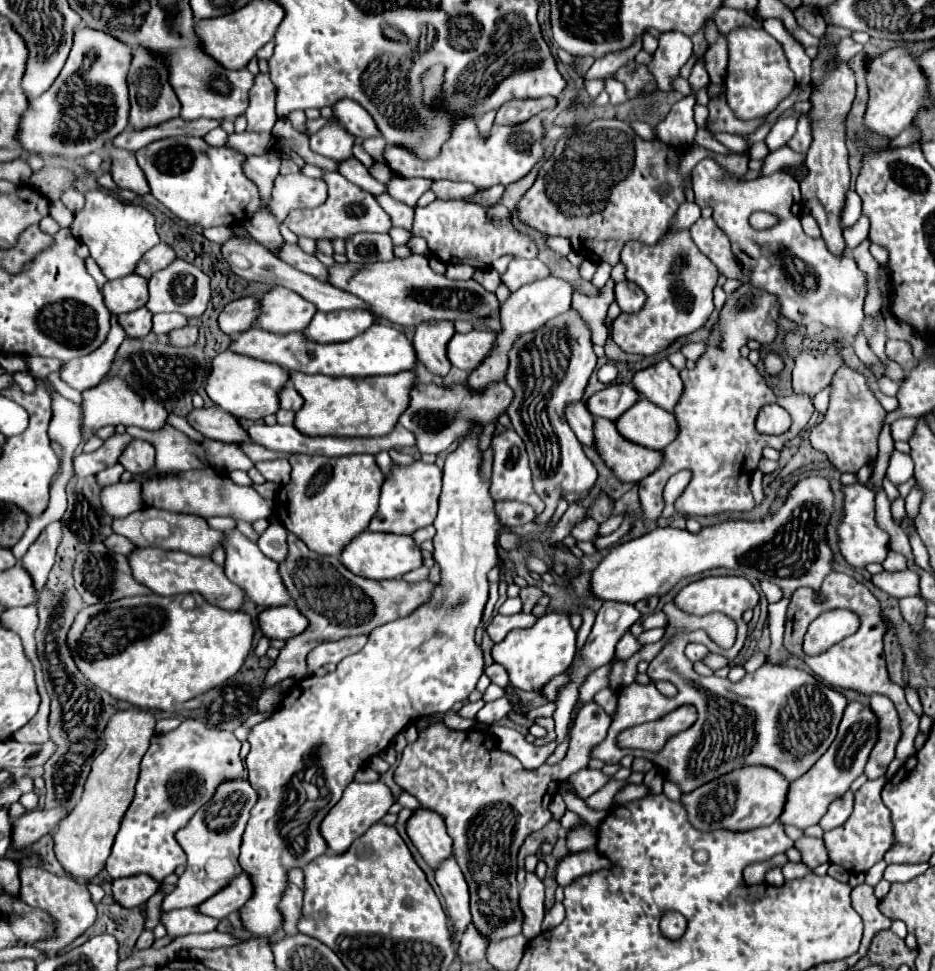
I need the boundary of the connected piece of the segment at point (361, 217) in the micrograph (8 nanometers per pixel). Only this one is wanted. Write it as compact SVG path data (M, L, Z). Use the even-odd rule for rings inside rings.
M325 172L325 180L329 186L329 198L325 204L313 208L313 210L291 210L285 218L285 224L297 234L297 236L309 236L309 238L347 238L357 232L389 232L391 218L389 214L377 204L375 196L367 190L351 184L341 174Z

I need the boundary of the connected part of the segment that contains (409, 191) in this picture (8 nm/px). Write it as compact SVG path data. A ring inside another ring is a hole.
M394 177L387 182L388 194L393 196L396 200L399 200L411 207L416 207L416 203L419 200L419 196L423 192L427 192L431 188L431 180L425 180L425 178L415 178L415 180L405 180L405 178Z

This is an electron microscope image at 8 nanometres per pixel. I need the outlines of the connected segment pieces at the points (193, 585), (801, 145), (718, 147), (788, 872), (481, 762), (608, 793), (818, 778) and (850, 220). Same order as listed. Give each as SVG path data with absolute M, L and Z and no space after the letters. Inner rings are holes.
M137 548L129 556L129 564L133 568L133 576L159 596L199 592L211 604L217 604L219 608L225 608L225 610L239 610L247 602L245 590L233 584L225 576L223 566L215 564L209 556L193 556L187 552L173 552L173 550L161 550L161 548Z
M801 114L801 116L799 116L799 124L797 124L797 132L795 132L795 136L787 142L787 146L789 146L791 150L795 150L795 152L805 154L805 152L809 150L811 140L813 140L813 136L811 136L811 132L809 132L809 118L807 118L807 114Z
M699 130L695 142L699 142L701 146L711 148L713 152L725 152L725 154L731 154L731 150L727 150L723 144L719 144L717 140L713 140L713 138L711 138L711 132L707 132L707 130Z
M785 864L783 866L783 876L787 880L791 880L791 878L803 878L807 874L811 874L811 868L807 868L805 864Z
M597 702L585 704L571 728L571 738L565 758L557 766L545 766L545 770L525 770L515 756L501 752L495 746L495 740L483 732L453 732L445 724L433 724L427 730L419 732L417 742L405 746L403 758L395 768L395 782L415 796L423 808L429 808L443 816L447 824L447 832L453 838L453 856L469 884L471 894L471 916L477 932L485 936L489 942L497 942L515 934L521 934L523 912L519 908L519 884L515 880L517 874L517 852L525 838L541 830L553 816L549 812L549 802L559 790L561 780L567 780L579 768L587 767L591 760L591 750L605 740L611 718ZM495 872L501 872L501 892L497 892Z
M611 780L609 784L605 784L599 792L595 792L593 796L589 796L585 800L585 804L591 808L591 810L609 810L611 804L613 804L613 798L615 794L627 786L627 780Z
M857 700L849 702L845 708L845 716L841 720L837 738L833 740L829 750L813 764L813 768L805 772L797 782L791 784L787 804L779 820L783 824L793 824L797 828L807 828L817 824L821 816L827 812L827 806L833 800L841 798L849 790L853 780L857 780L863 774L863 768L877 742L877 736L879 736L879 724L873 710L869 706L863 706Z
M851 178L851 188L847 192L845 206L841 210L841 222L843 222L843 226L853 226L859 220L859 216L861 216L861 198L855 194L853 184L855 184L855 180Z

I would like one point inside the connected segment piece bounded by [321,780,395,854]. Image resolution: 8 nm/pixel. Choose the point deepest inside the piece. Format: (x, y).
(363, 803)

